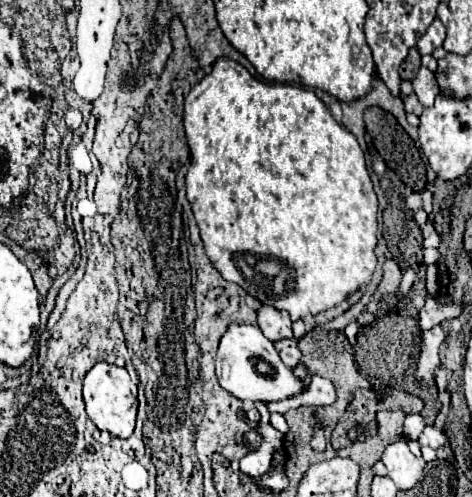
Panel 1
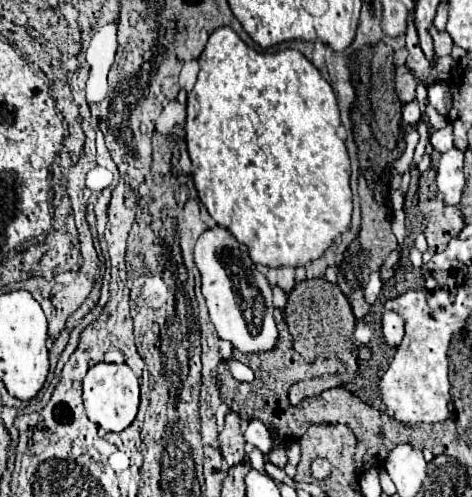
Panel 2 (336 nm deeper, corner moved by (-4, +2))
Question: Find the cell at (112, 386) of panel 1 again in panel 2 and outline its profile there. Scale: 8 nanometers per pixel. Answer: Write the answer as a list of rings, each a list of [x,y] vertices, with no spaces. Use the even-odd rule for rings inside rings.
[[[99,362],[89,368],[83,378],[83,404],[91,422],[95,422],[105,432],[121,432],[125,430],[137,416],[137,406],[140,403],[139,378],[127,364],[107,364]]]

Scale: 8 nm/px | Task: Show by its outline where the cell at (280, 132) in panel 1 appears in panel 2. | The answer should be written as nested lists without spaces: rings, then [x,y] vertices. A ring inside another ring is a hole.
[[[229,26],[217,28],[209,42],[199,56],[199,78],[193,86],[193,90],[187,96],[187,124],[185,124],[185,142],[189,150],[189,158],[193,164],[193,180],[197,194],[203,202],[203,206],[209,210],[211,218],[221,226],[227,228],[237,242],[245,244],[249,248],[249,256],[255,264],[263,264],[269,268],[305,268],[309,262],[321,258],[333,240],[347,232],[351,228],[351,214],[353,214],[353,200],[351,200],[351,160],[347,154],[345,142],[337,136],[337,128],[341,126],[341,114],[337,106],[337,96],[329,82],[325,82],[319,74],[319,70],[297,50],[283,50],[277,54],[259,54],[253,48],[249,48]]]

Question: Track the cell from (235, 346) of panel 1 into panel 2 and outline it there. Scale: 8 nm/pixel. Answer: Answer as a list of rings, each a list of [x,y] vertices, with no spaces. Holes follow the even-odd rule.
[[[217,226],[201,234],[195,244],[195,264],[201,272],[201,292],[207,300],[211,322],[221,340],[233,344],[241,354],[259,354],[277,344],[277,326],[273,320],[271,286],[249,258],[247,246],[239,244],[229,230]]]

